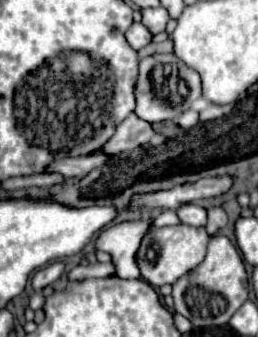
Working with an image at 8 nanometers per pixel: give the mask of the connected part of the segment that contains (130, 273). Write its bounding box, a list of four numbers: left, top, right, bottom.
[95,219,151,279]

